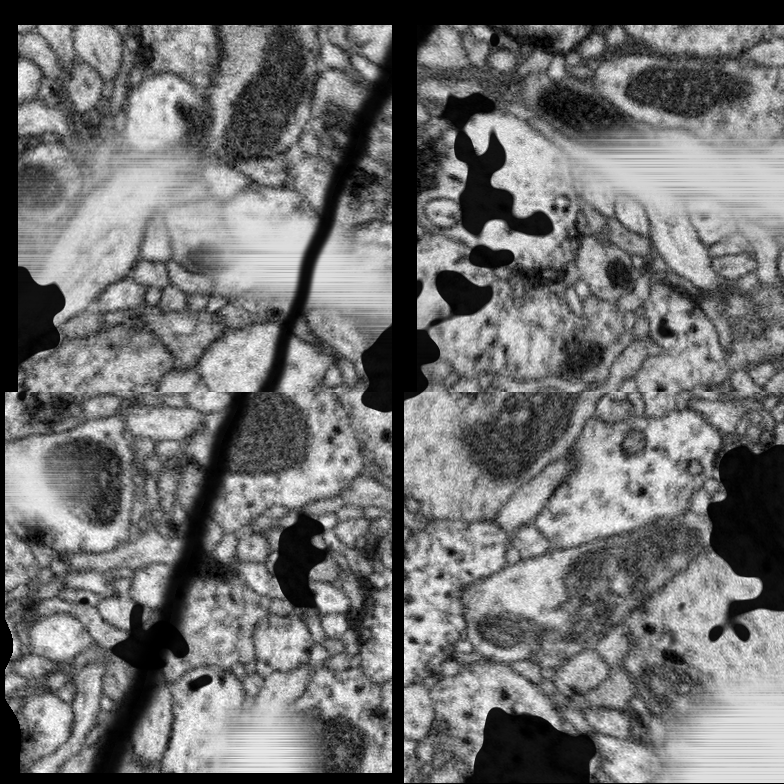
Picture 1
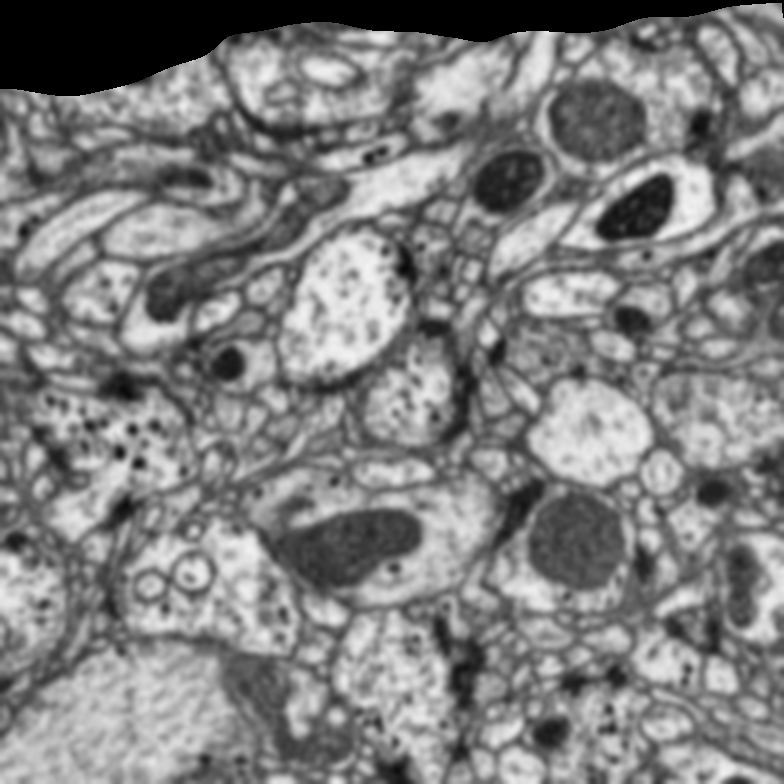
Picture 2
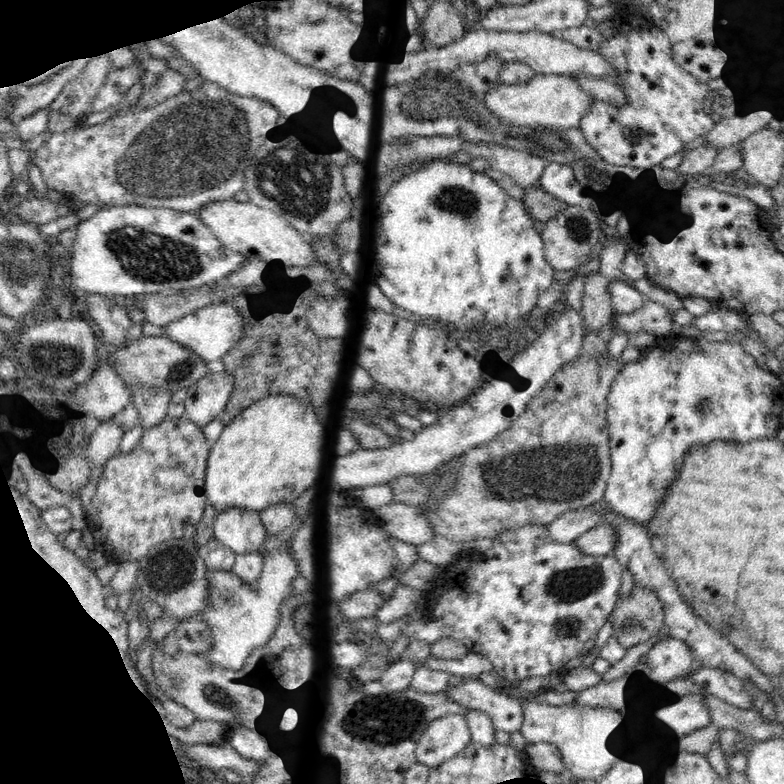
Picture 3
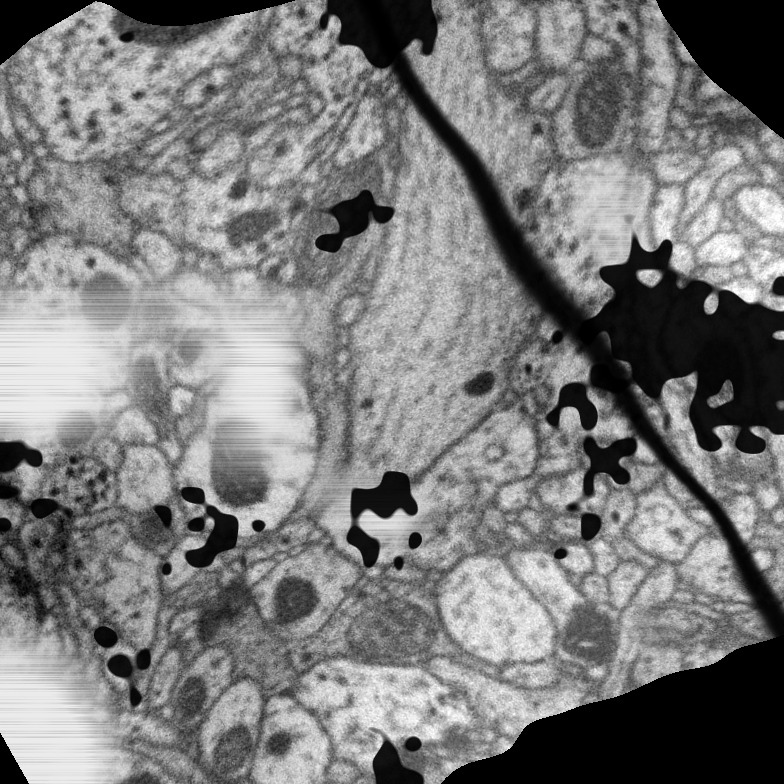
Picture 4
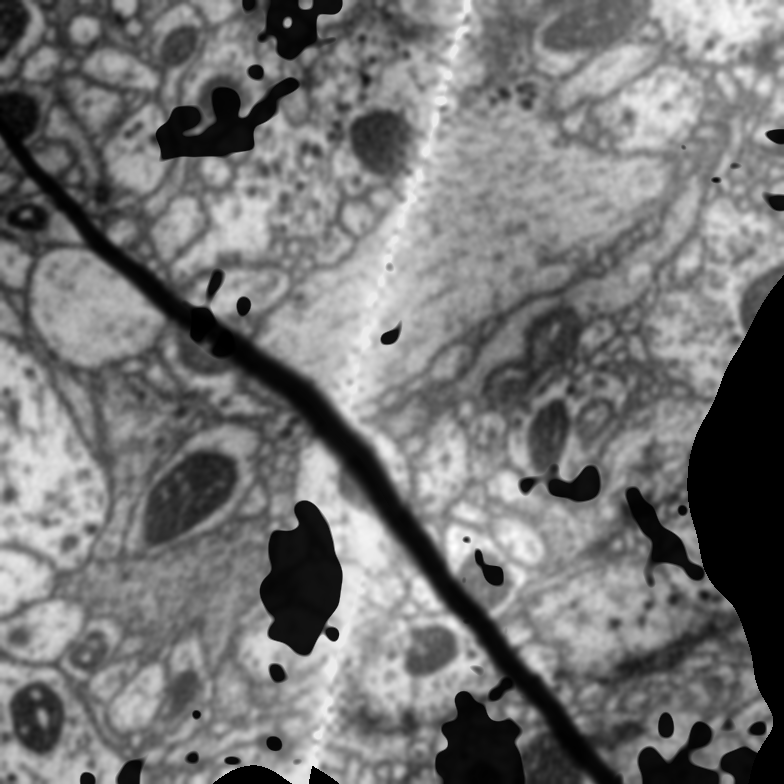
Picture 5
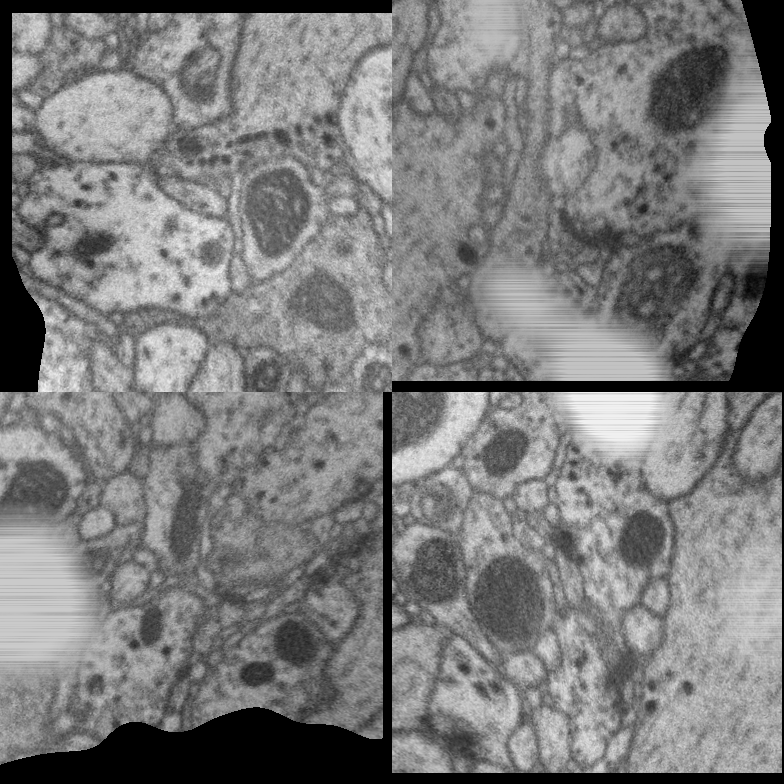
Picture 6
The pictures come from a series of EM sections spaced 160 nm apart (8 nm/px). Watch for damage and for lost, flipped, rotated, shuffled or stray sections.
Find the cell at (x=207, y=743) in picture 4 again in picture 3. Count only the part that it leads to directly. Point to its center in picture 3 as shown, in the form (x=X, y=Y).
(x=258, y=233)

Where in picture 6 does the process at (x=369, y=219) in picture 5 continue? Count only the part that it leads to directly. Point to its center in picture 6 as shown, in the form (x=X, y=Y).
(x=640, y=629)

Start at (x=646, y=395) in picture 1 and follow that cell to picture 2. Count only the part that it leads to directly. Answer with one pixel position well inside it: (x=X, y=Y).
(x=179, y=504)

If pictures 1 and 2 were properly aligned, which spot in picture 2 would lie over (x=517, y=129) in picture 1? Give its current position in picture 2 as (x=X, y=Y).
(x=343, y=227)

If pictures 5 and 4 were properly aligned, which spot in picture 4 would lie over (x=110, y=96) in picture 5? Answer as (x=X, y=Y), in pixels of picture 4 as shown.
(x=724, y=556)

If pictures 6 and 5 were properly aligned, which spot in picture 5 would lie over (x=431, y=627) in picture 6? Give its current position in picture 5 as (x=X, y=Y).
(x=144, y=100)

